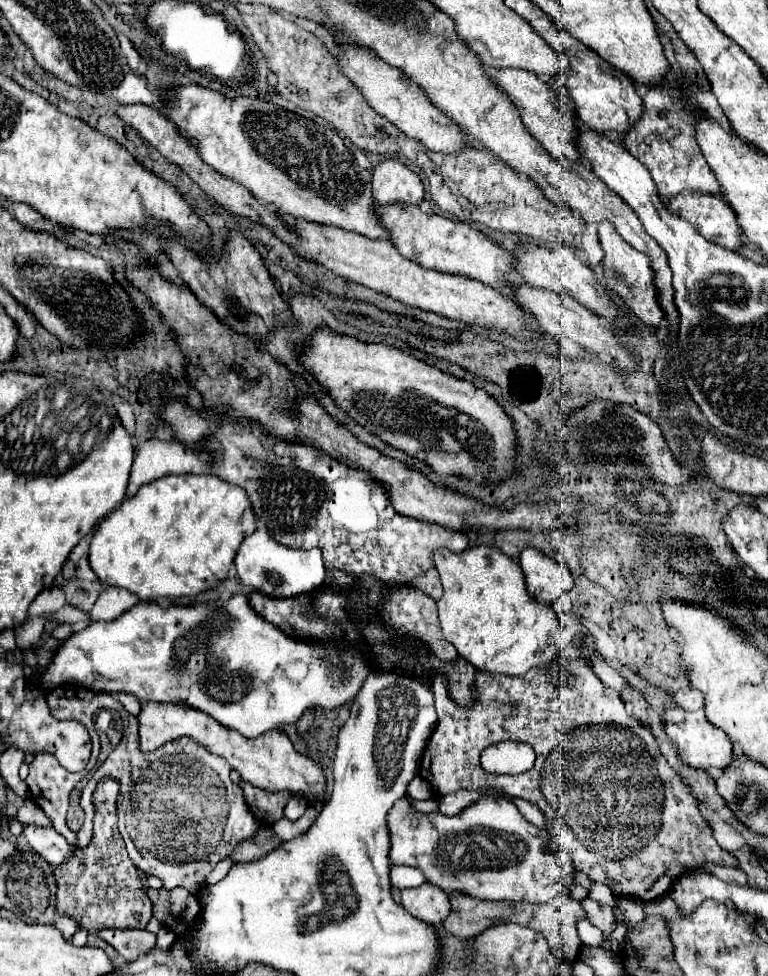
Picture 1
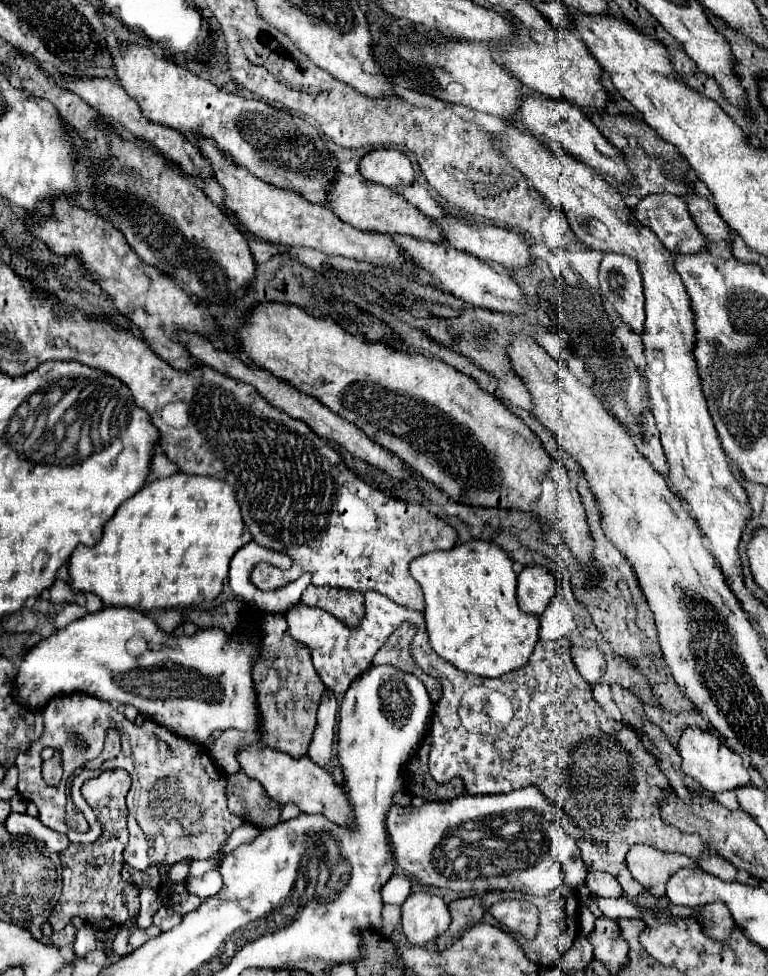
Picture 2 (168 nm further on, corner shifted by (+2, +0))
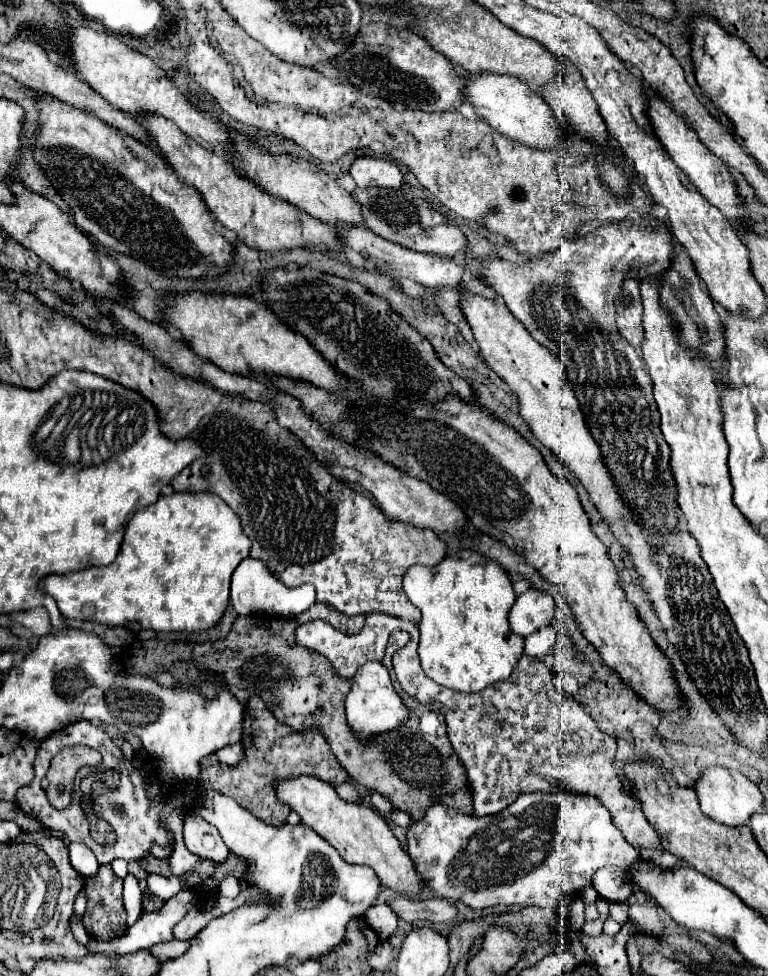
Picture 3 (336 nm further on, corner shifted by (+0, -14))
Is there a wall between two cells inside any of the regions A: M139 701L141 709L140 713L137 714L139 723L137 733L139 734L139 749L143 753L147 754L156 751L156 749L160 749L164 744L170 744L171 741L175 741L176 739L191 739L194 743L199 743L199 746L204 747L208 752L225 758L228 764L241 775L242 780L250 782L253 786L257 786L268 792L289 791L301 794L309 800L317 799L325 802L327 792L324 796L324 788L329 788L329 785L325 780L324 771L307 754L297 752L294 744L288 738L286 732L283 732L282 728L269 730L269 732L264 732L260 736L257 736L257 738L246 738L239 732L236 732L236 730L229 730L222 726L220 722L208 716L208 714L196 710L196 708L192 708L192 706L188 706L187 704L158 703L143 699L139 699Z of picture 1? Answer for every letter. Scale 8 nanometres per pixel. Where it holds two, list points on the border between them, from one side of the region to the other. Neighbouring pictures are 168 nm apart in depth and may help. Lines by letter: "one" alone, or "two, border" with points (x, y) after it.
A: one

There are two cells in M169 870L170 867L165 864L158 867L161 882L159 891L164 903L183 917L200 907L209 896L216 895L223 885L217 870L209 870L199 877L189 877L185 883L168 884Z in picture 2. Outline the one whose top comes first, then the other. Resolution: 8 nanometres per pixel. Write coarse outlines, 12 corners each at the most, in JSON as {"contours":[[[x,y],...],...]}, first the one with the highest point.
{"contours":[[[158,867],[164,903],[184,917],[205,899],[187,893],[185,883],[168,884],[170,867]],[[209,870],[185,880],[190,895],[204,899],[220,891],[219,871]]]}

